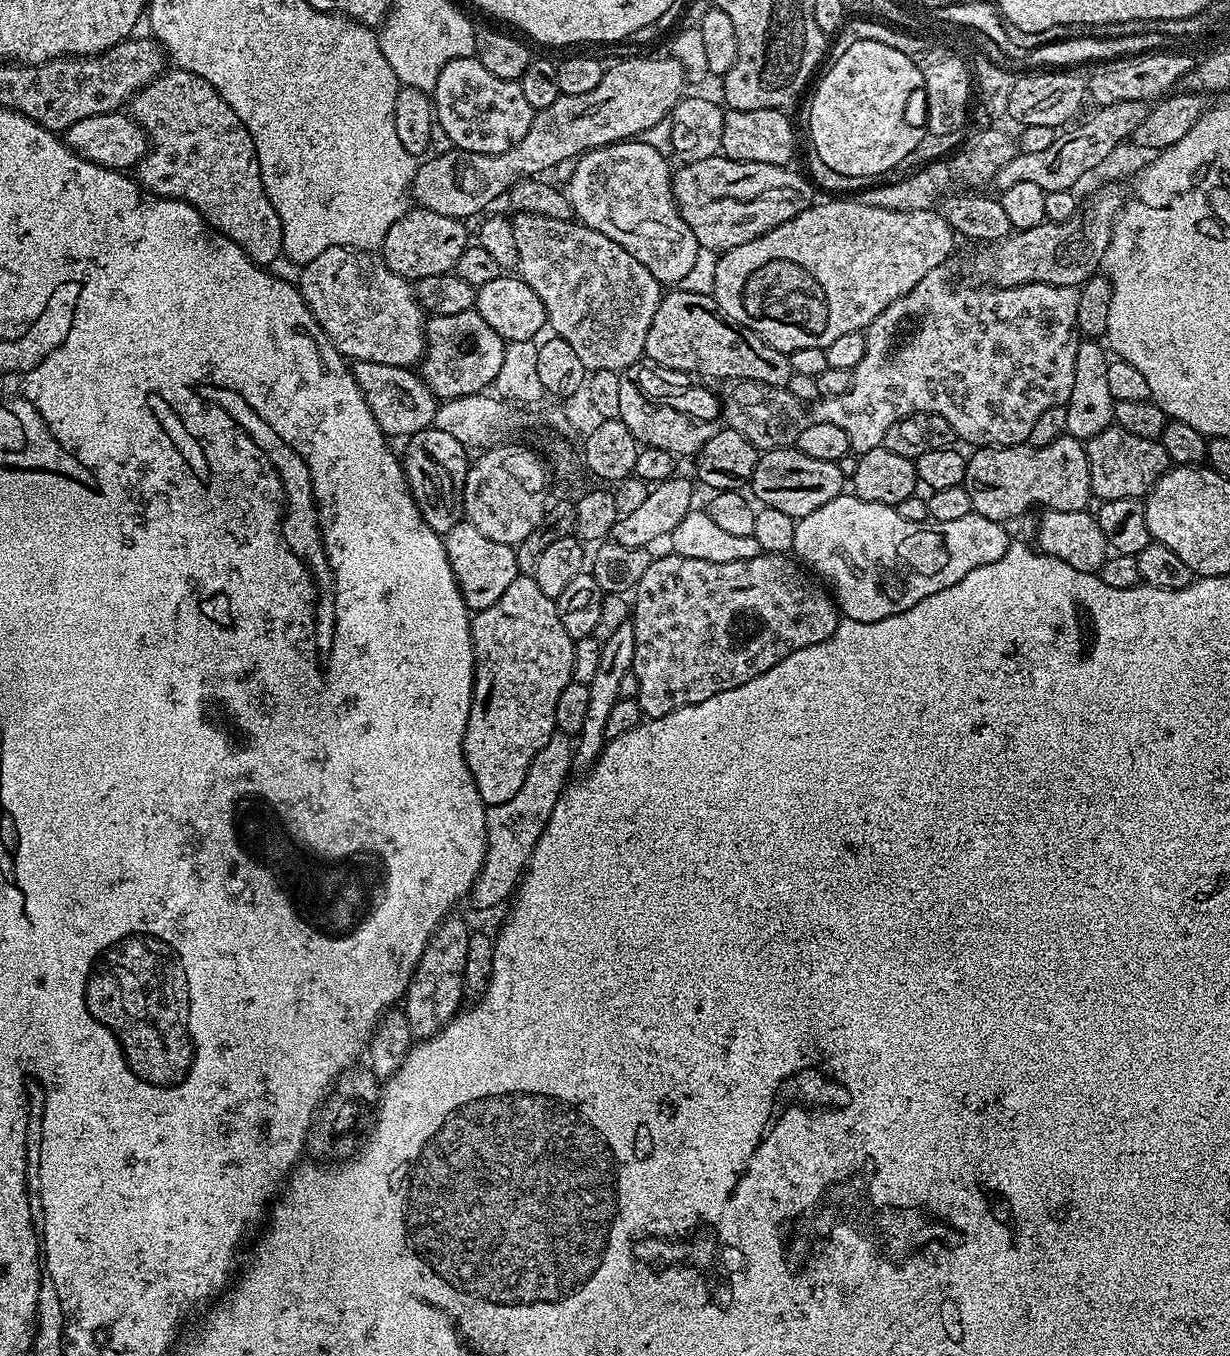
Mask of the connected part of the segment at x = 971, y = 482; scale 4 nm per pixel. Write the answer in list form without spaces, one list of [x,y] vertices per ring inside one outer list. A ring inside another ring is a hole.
[[[1070,435],[1059,436],[1050,446],[1033,448],[1031,444],[1013,444],[1011,448],[977,447],[973,456],[967,457],[968,465],[964,475],[964,489],[970,494],[972,511],[991,520],[1009,522],[1015,516],[1023,514],[1027,508],[1041,504],[1041,509],[1054,512],[1082,512],[1089,507],[1088,500],[1093,499],[1090,486],[1090,466],[1086,462],[1086,450],[1081,441]]]

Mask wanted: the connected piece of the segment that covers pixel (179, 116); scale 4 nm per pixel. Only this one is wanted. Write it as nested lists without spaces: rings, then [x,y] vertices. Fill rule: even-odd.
[[[173,67],[151,80],[130,101],[130,115],[137,120],[148,135],[148,155],[140,161],[134,176],[145,193],[165,196],[171,200],[185,200],[204,215],[205,221],[215,231],[230,238],[256,264],[271,266],[284,251],[282,246],[282,222],[278,210],[270,202],[262,186],[262,174],[258,166],[258,154],[242,118],[226,106],[226,102],[198,74],[184,72]]]

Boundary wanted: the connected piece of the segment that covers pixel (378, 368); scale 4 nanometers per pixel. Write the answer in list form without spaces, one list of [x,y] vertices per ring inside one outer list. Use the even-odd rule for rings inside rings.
[[[358,360],[351,369],[358,382],[358,390],[362,390],[362,398],[366,398],[366,406],[370,406],[370,414],[374,414],[385,436],[407,438],[435,425],[438,397],[424,385],[424,377],[412,368]]]

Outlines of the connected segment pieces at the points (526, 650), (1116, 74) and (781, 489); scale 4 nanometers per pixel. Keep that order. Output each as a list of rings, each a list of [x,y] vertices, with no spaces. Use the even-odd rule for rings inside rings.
[[[518,574],[494,606],[472,616],[472,645],[476,655],[476,673],[472,679],[472,705],[464,735],[464,757],[466,766],[470,766],[474,786],[478,786],[478,794],[482,794],[482,802],[491,806],[510,802],[510,798],[522,790],[530,762],[558,730],[554,706],[558,706],[558,694],[573,683],[576,641],[566,634],[566,626],[562,626],[562,618],[558,618],[555,600],[546,598],[531,576]]]
[[[1154,51],[1147,55],[1102,60],[1086,76],[1086,92],[1096,106],[1114,106],[1114,102],[1155,102],[1171,93],[1194,66],[1184,54],[1175,51]]]
[[[789,446],[761,455],[750,481],[751,488],[751,495],[757,501],[760,499],[763,507],[782,510],[782,514],[799,518],[841,495],[846,488],[846,478],[836,462],[821,462],[818,458],[810,458],[810,454],[802,454],[795,446]]]

